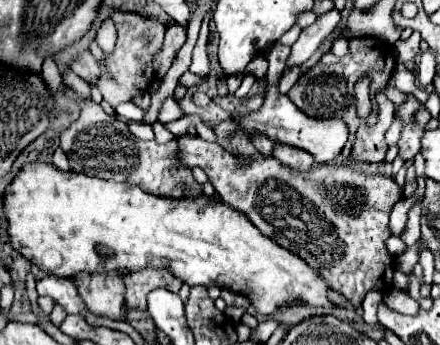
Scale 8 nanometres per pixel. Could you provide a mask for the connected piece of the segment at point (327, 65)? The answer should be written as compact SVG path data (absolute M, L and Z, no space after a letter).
M351 38L349 52L343 58L333 54L321 56L287 92L287 98L309 118L315 120L343 120L349 126L349 140L353 140L361 118L355 110L355 84L361 78L371 80L371 88L385 88L395 64L395 48L379 38Z

